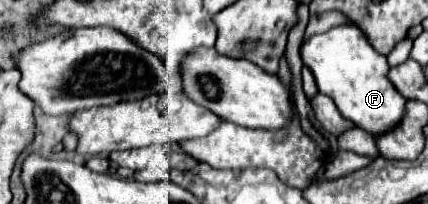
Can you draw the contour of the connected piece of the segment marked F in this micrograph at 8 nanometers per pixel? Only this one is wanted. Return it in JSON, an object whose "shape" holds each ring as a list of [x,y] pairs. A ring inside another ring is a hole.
{"shape":[[[337,25],[313,35],[301,47],[303,63],[313,71],[319,93],[329,95],[341,115],[371,135],[381,135],[399,125],[405,115],[405,97],[387,79],[387,57],[375,53],[363,33],[353,25]]]}

